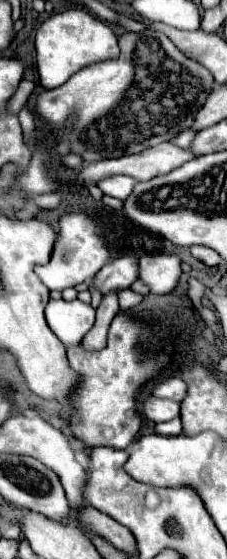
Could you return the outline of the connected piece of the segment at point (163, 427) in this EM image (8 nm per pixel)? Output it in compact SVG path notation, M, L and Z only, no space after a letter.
M172 419L172 421L157 423L154 430L160 435L178 435L182 433L182 423L180 419Z

